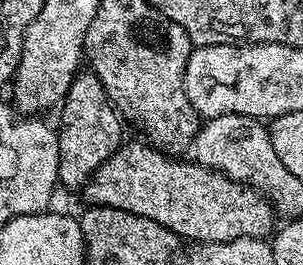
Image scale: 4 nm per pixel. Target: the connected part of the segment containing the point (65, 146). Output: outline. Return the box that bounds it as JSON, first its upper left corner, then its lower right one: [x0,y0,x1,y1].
[56,69,124,191]

